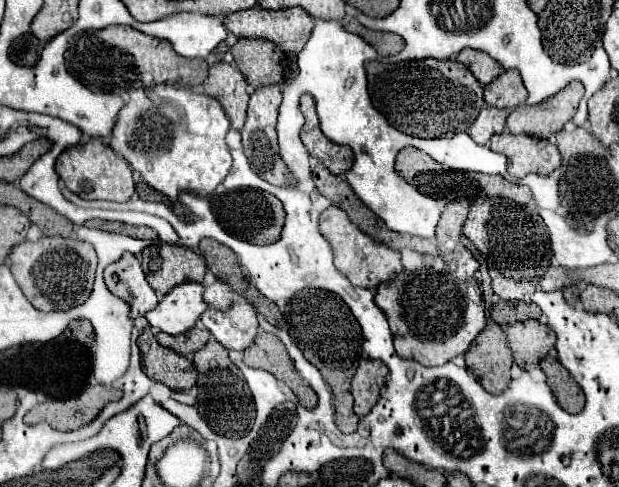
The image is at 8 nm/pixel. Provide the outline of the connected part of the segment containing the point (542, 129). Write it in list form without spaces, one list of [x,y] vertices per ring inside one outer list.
[[[573,81],[563,91],[559,91],[557,95],[549,97],[539,105],[533,107],[519,105],[507,117],[507,131],[511,135],[523,133],[547,139],[551,133],[561,131],[565,123],[573,119],[583,93],[585,93],[583,85]]]

